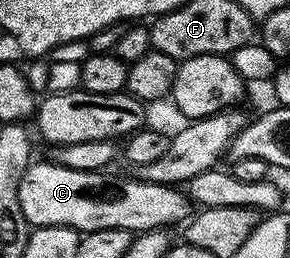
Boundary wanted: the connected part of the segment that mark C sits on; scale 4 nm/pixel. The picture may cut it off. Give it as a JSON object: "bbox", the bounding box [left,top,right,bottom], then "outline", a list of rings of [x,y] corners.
{"bbox":[19,160,190,233],"outline":[[[51,160],[31,162],[19,185],[19,201],[29,226],[68,227],[81,233],[120,228],[133,233],[161,230],[189,218],[190,200],[177,186],[112,177],[107,172],[74,170]]]}

